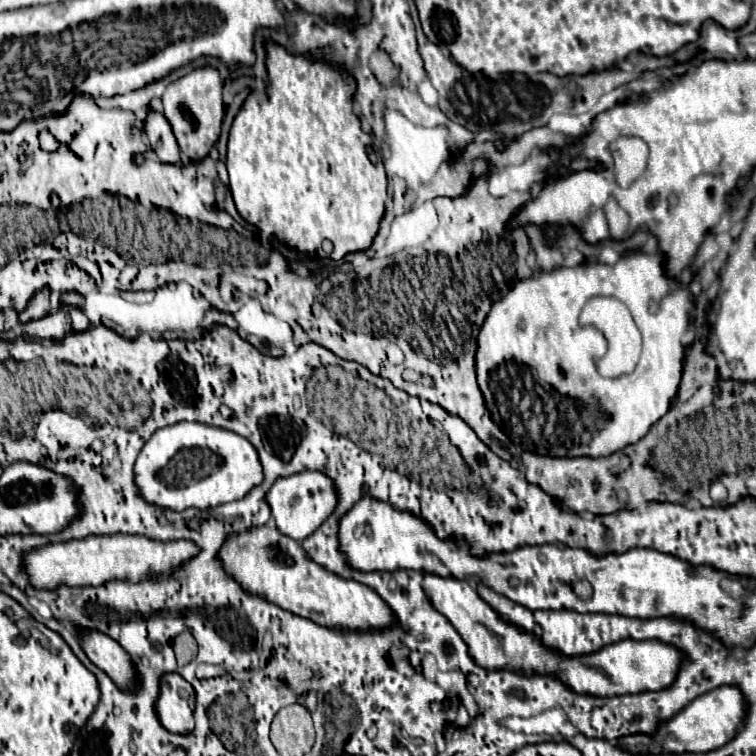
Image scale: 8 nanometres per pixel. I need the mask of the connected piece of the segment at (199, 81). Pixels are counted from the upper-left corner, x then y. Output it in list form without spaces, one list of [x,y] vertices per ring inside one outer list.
[[[213,65],[197,67],[191,73],[183,75],[181,79],[175,79],[167,85],[163,93],[163,113],[167,121],[173,127],[173,133],[177,137],[177,143],[181,151],[191,159],[191,161],[201,161],[209,155],[211,147],[219,139],[221,133],[221,123],[225,115],[225,105],[223,105],[223,79],[219,75],[219,69]]]

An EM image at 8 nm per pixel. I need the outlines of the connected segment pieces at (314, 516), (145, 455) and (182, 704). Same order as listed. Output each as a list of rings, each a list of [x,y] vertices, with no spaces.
[[[301,471],[283,479],[277,479],[273,489],[269,491],[269,505],[271,505],[271,513],[275,517],[277,529],[281,529],[281,533],[285,533],[287,537],[293,537],[297,541],[303,541],[305,537],[309,537],[317,527],[321,527],[321,523],[327,521],[327,517],[335,511],[337,507],[337,487],[333,483],[331,477],[327,477],[321,471]]]
[[[177,423],[165,429],[159,429],[147,443],[145,449],[137,457],[135,465],[135,481],[141,489],[141,495],[155,505],[169,507],[175,511],[197,507],[217,507],[221,503],[239,501],[243,499],[253,487],[257,487],[263,481],[263,465],[259,461],[257,449],[241,435],[225,429],[213,429],[209,425],[197,425],[197,423]]]
[[[165,673],[159,679],[159,697],[155,701],[155,715],[159,723],[171,733],[189,733],[193,721],[195,691],[179,673]]]

